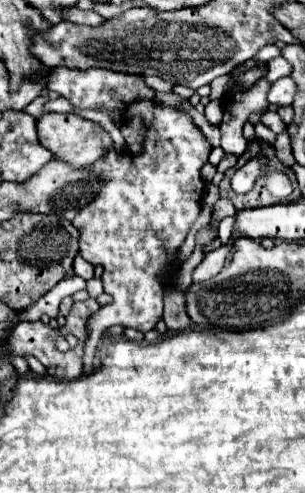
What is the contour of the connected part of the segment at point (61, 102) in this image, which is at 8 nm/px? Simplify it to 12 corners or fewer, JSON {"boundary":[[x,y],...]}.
{"boundary":[[64,97],[48,99],[43,113],[72,113],[74,107]]}

